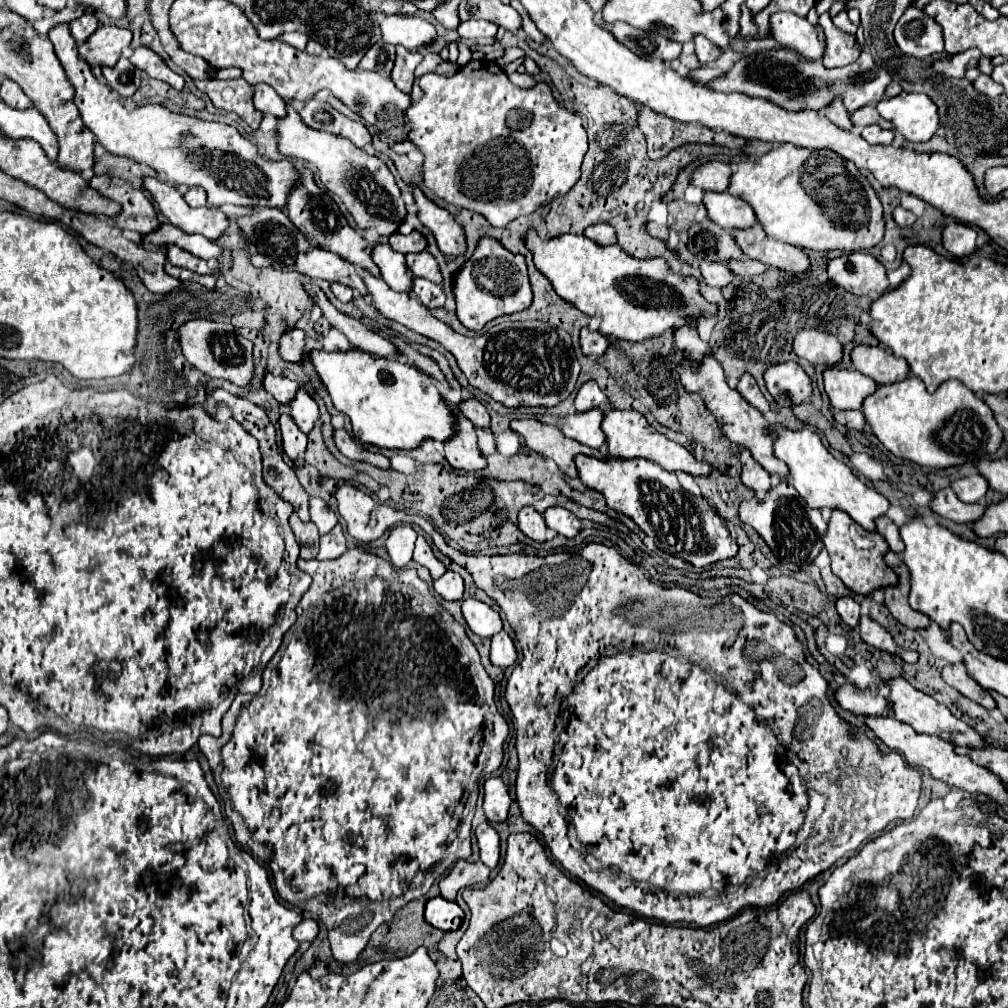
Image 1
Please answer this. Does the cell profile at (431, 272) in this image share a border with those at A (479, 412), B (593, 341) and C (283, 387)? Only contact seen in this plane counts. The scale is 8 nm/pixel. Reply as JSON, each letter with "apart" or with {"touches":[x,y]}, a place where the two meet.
{"A":"apart","B":"apart","C":"apart"}

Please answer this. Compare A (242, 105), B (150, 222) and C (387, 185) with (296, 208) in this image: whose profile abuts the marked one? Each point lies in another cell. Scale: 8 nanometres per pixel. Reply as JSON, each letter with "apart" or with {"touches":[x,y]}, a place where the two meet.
{"A":"apart","B":"apart","C":{"touches":[327,191]}}

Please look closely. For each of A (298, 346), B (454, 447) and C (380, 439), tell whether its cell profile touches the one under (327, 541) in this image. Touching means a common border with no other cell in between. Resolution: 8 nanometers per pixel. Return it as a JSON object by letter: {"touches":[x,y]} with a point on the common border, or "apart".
{"A":"apart","B":"apart","C":"apart"}

